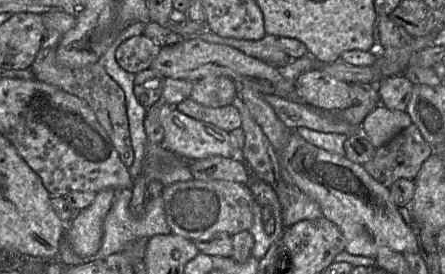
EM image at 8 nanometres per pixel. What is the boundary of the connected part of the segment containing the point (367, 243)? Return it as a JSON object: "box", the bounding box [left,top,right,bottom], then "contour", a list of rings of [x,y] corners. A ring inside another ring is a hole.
{"box":[278,131,419,258],"contour":[[[292,131],[287,145],[278,156],[280,164],[288,172],[293,185],[315,200],[320,206],[322,216],[338,226],[345,240],[346,252],[351,255],[372,258],[382,248],[400,253],[419,253],[417,236],[411,225],[412,214],[409,207],[399,208],[395,204],[389,188],[369,175],[363,165],[309,144],[296,131]]]}

